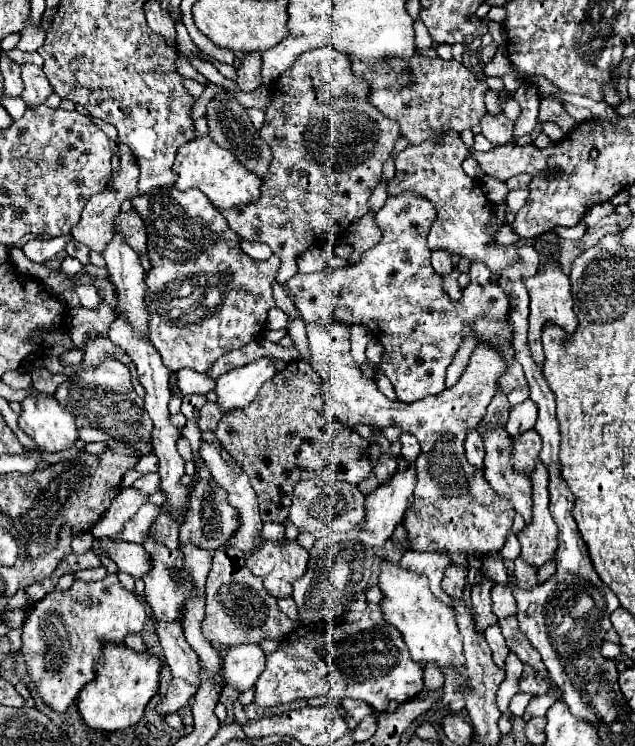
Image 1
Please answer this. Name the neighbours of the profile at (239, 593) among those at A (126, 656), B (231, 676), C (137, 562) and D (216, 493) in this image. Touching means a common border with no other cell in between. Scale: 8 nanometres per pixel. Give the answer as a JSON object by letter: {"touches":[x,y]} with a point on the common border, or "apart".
{"A":"apart","B":{"touches":[242,644]},"C":"apart","D":{"touches":[219,548]}}

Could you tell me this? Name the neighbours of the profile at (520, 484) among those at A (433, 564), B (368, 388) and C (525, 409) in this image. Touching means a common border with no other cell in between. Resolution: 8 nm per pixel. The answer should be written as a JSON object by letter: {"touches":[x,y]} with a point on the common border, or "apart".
{"A":"apart","B":{"touches":[497,492]},"C":{"touches":[507,432]}}

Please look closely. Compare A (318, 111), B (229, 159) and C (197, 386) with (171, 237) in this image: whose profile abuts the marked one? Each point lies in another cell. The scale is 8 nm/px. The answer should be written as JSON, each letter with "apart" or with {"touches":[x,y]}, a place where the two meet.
{"A":{"touches":[228,225]},"B":{"touches":[201,193]},"C":{"touches":[191,369]}}

